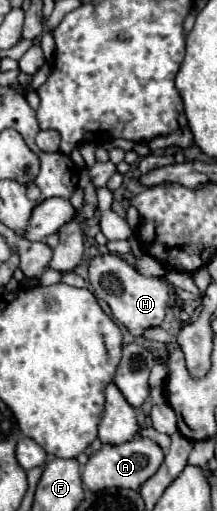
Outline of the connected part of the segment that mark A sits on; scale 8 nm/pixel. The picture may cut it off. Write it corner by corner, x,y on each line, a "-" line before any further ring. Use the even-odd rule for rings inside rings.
136,436
134,440
130,440
122,446
102,446
100,452
90,456
88,464
84,466
82,480
84,480
84,486
90,492
98,492
98,490
104,490
104,488
138,490
158,470
162,460
164,460
164,452
156,442

